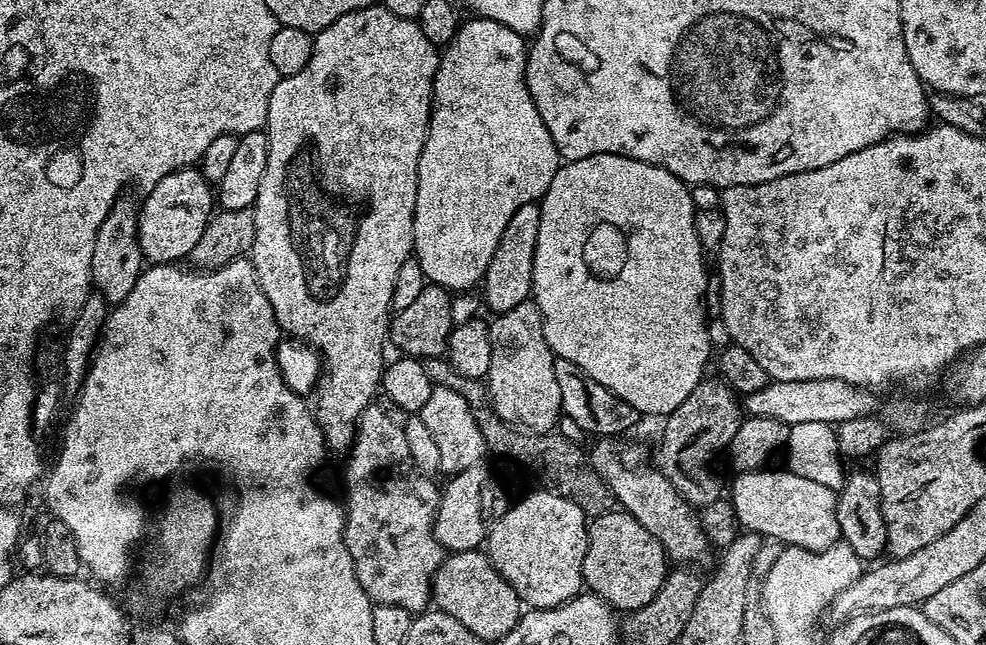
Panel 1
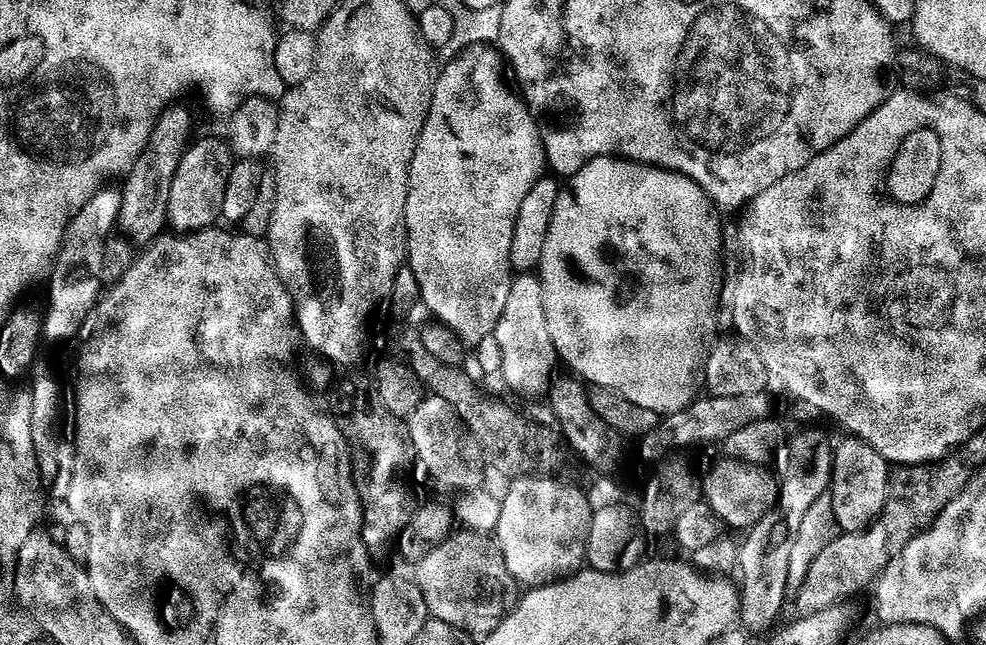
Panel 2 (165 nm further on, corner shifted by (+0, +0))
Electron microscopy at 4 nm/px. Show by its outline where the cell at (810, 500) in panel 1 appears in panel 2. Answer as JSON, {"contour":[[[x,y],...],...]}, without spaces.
{"contour":[[[720,458],[720,461],[705,474],[704,480],[702,476],[702,500],[708,504],[721,525],[728,527],[729,524],[732,528],[747,530],[777,503],[778,488],[773,473],[767,467]]]}

